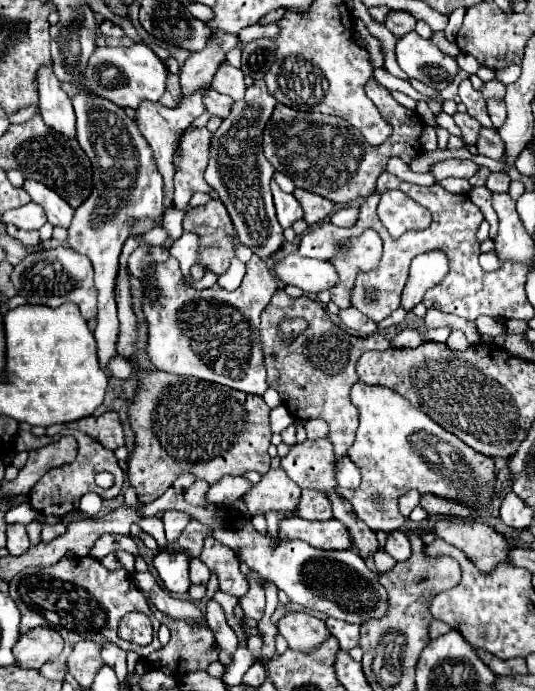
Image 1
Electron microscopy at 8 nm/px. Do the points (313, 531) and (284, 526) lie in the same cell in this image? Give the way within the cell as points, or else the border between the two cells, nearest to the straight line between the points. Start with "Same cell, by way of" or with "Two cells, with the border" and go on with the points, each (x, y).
Same cell, by way of (299, 526)

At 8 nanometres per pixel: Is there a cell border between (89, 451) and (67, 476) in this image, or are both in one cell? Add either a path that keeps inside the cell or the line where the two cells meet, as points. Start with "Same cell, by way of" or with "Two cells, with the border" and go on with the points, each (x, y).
Same cell, by way of (82, 468)

